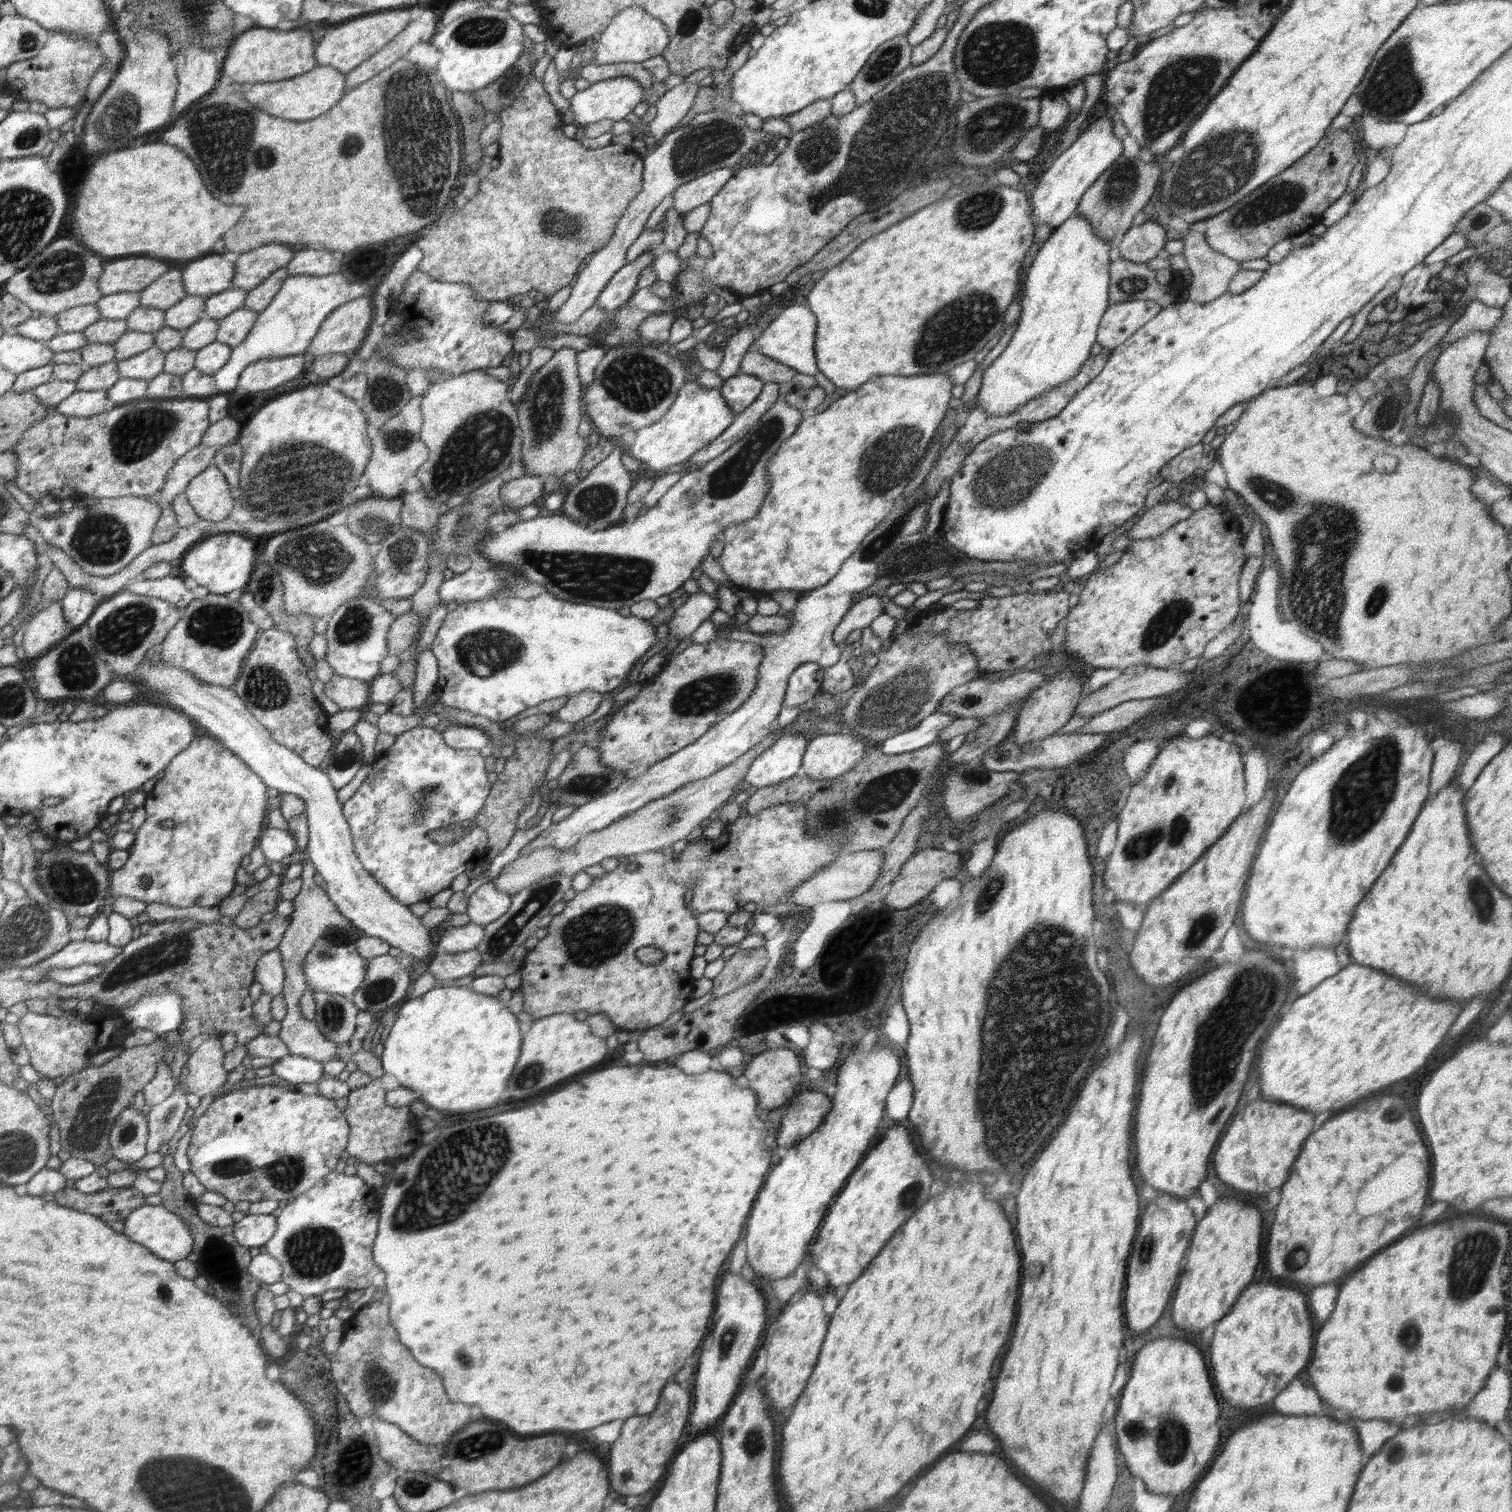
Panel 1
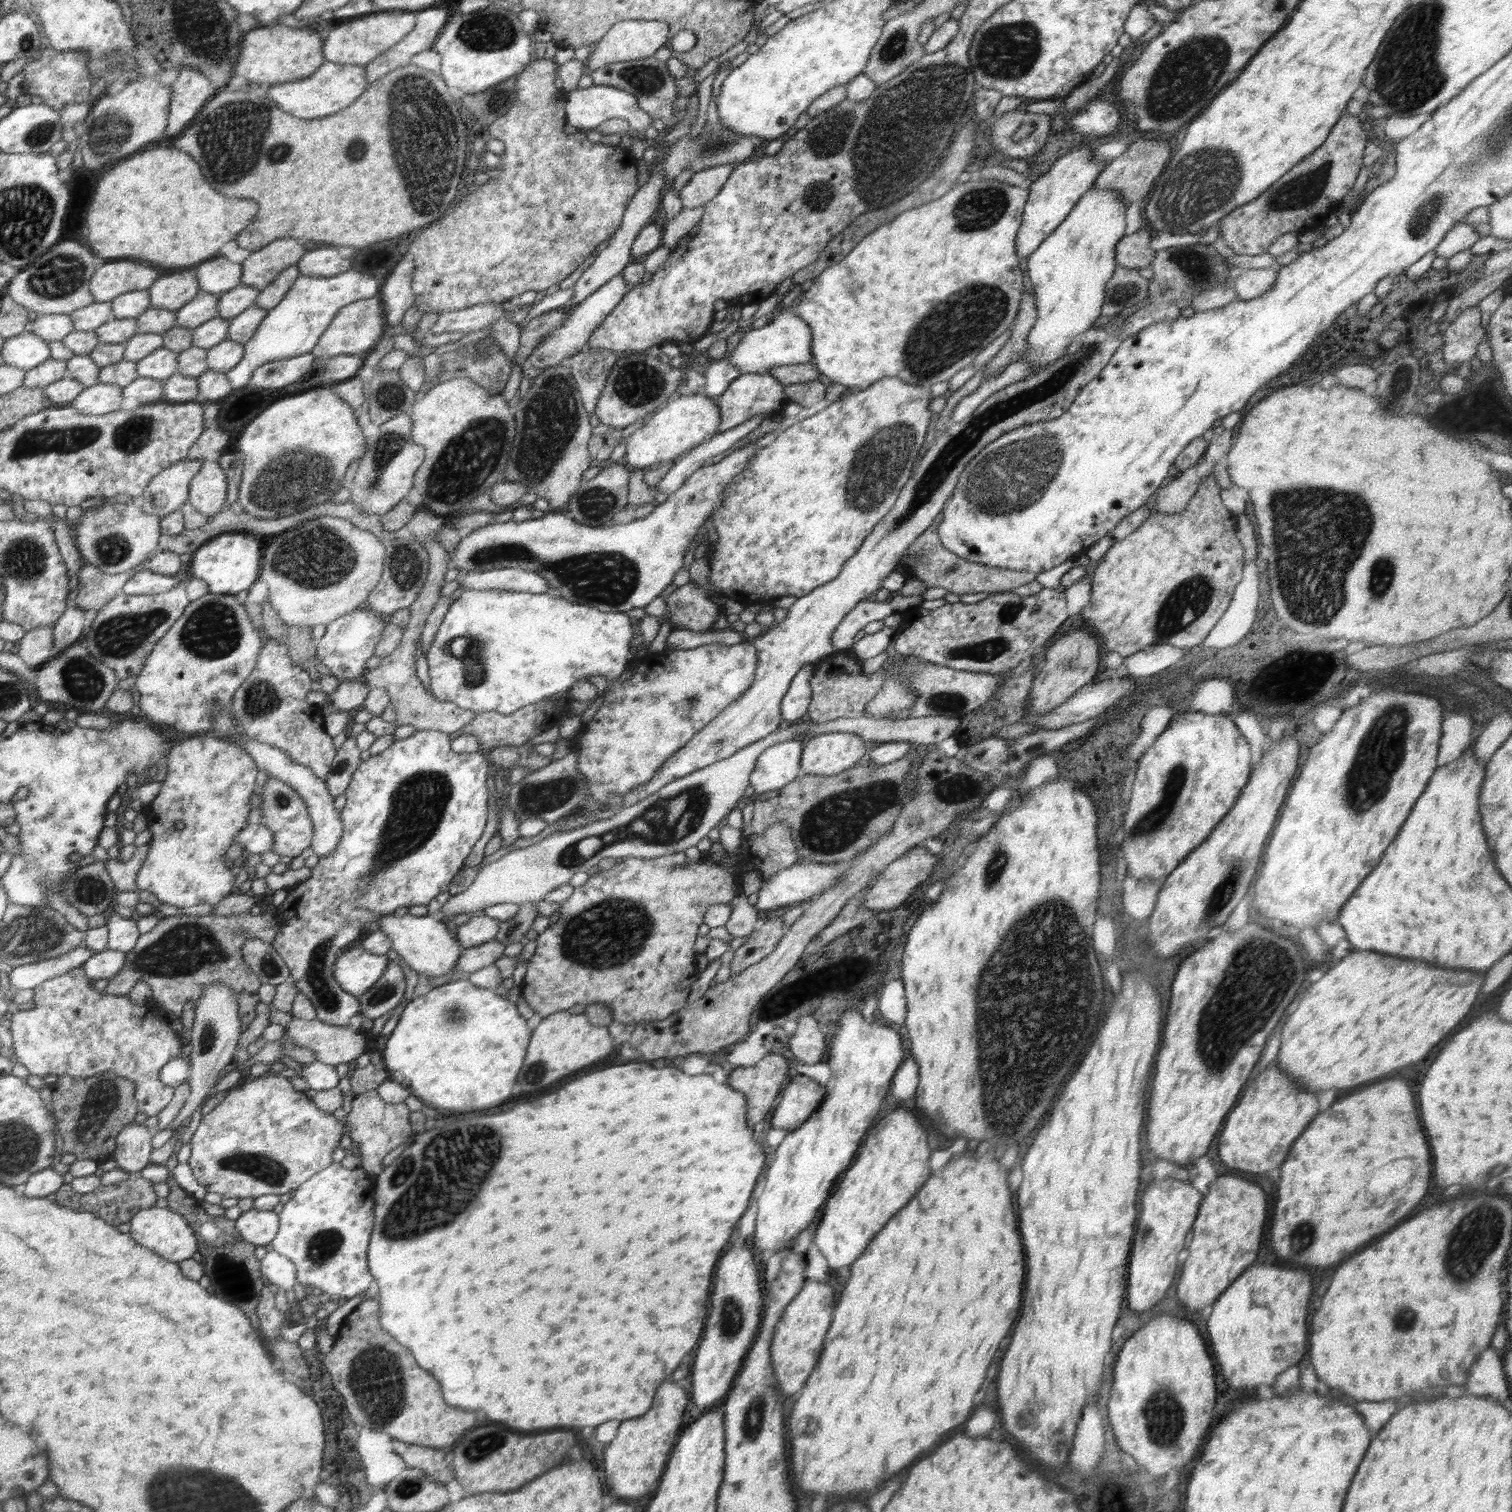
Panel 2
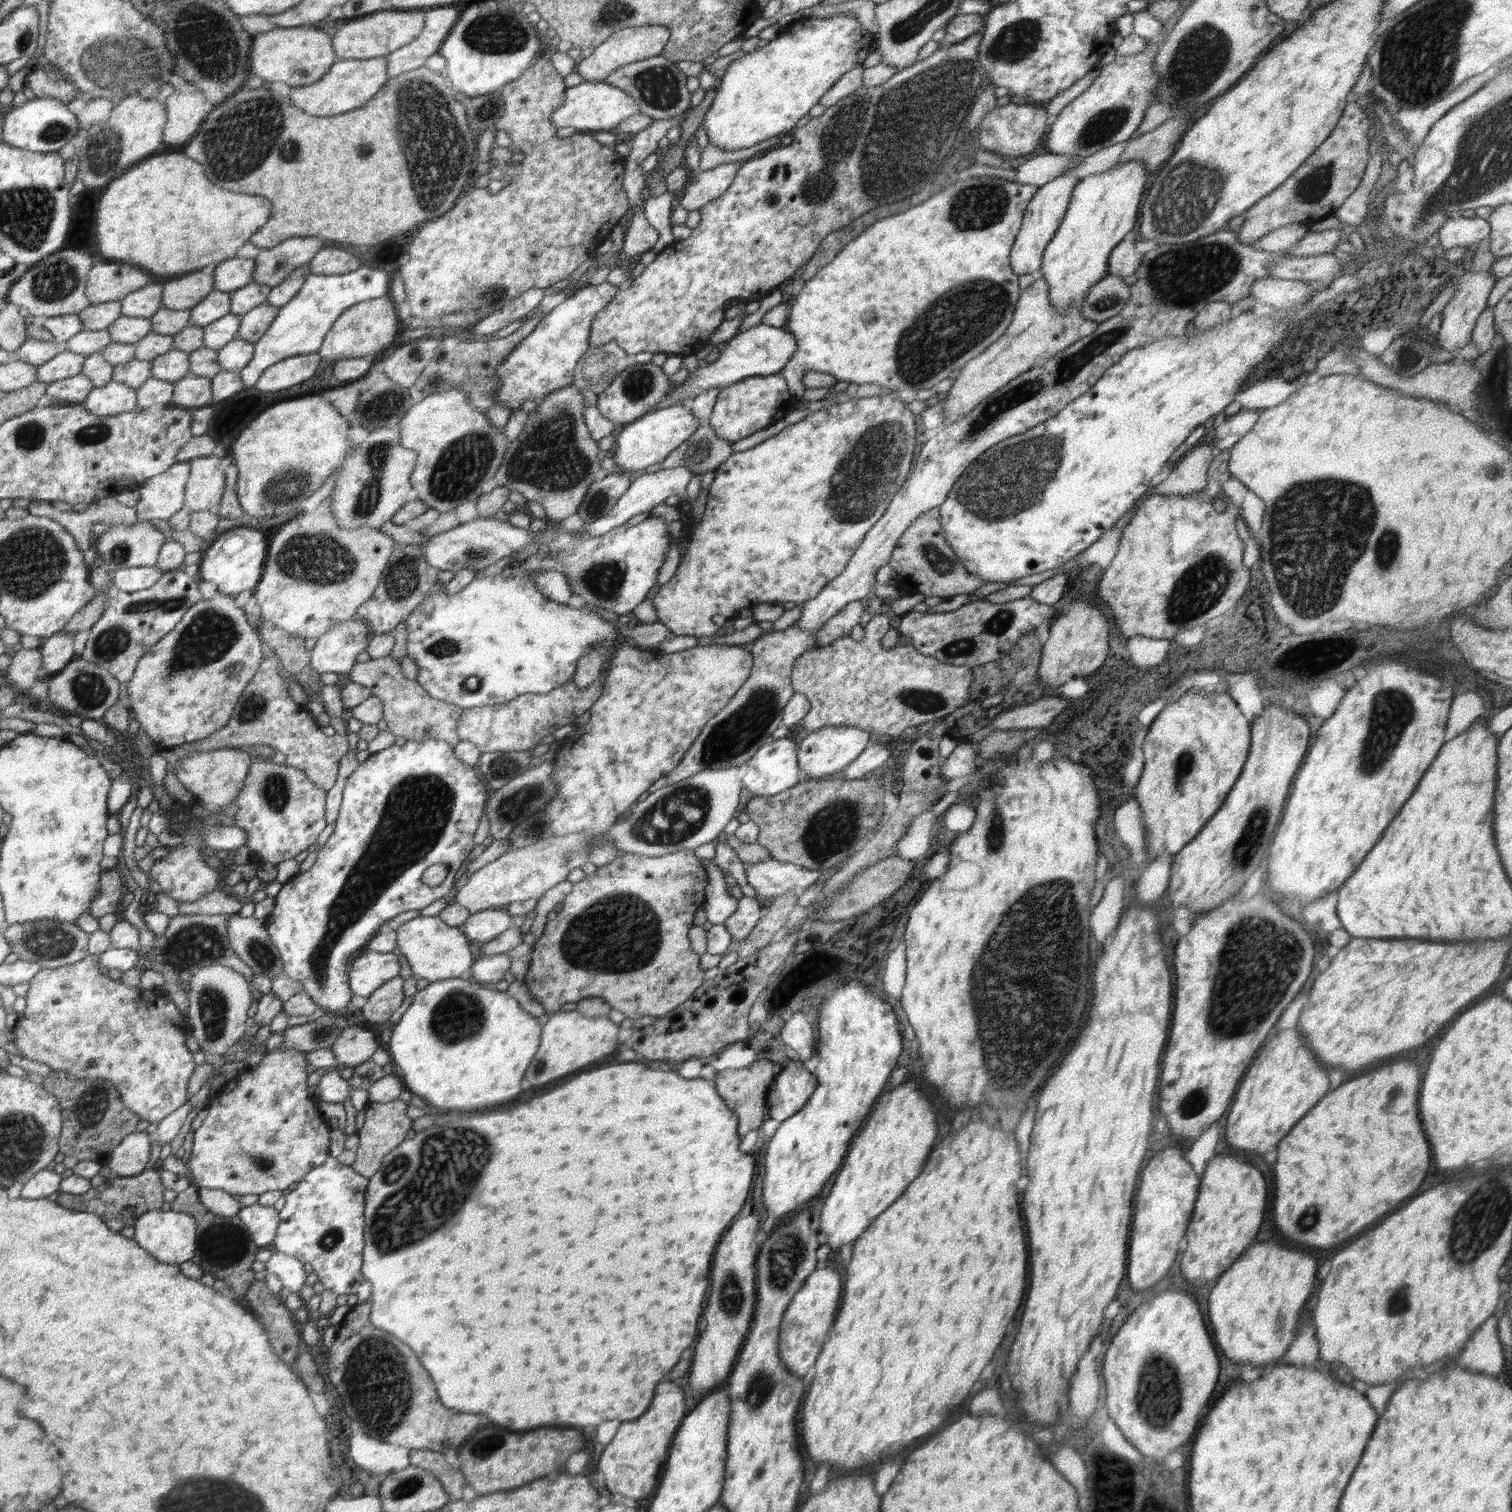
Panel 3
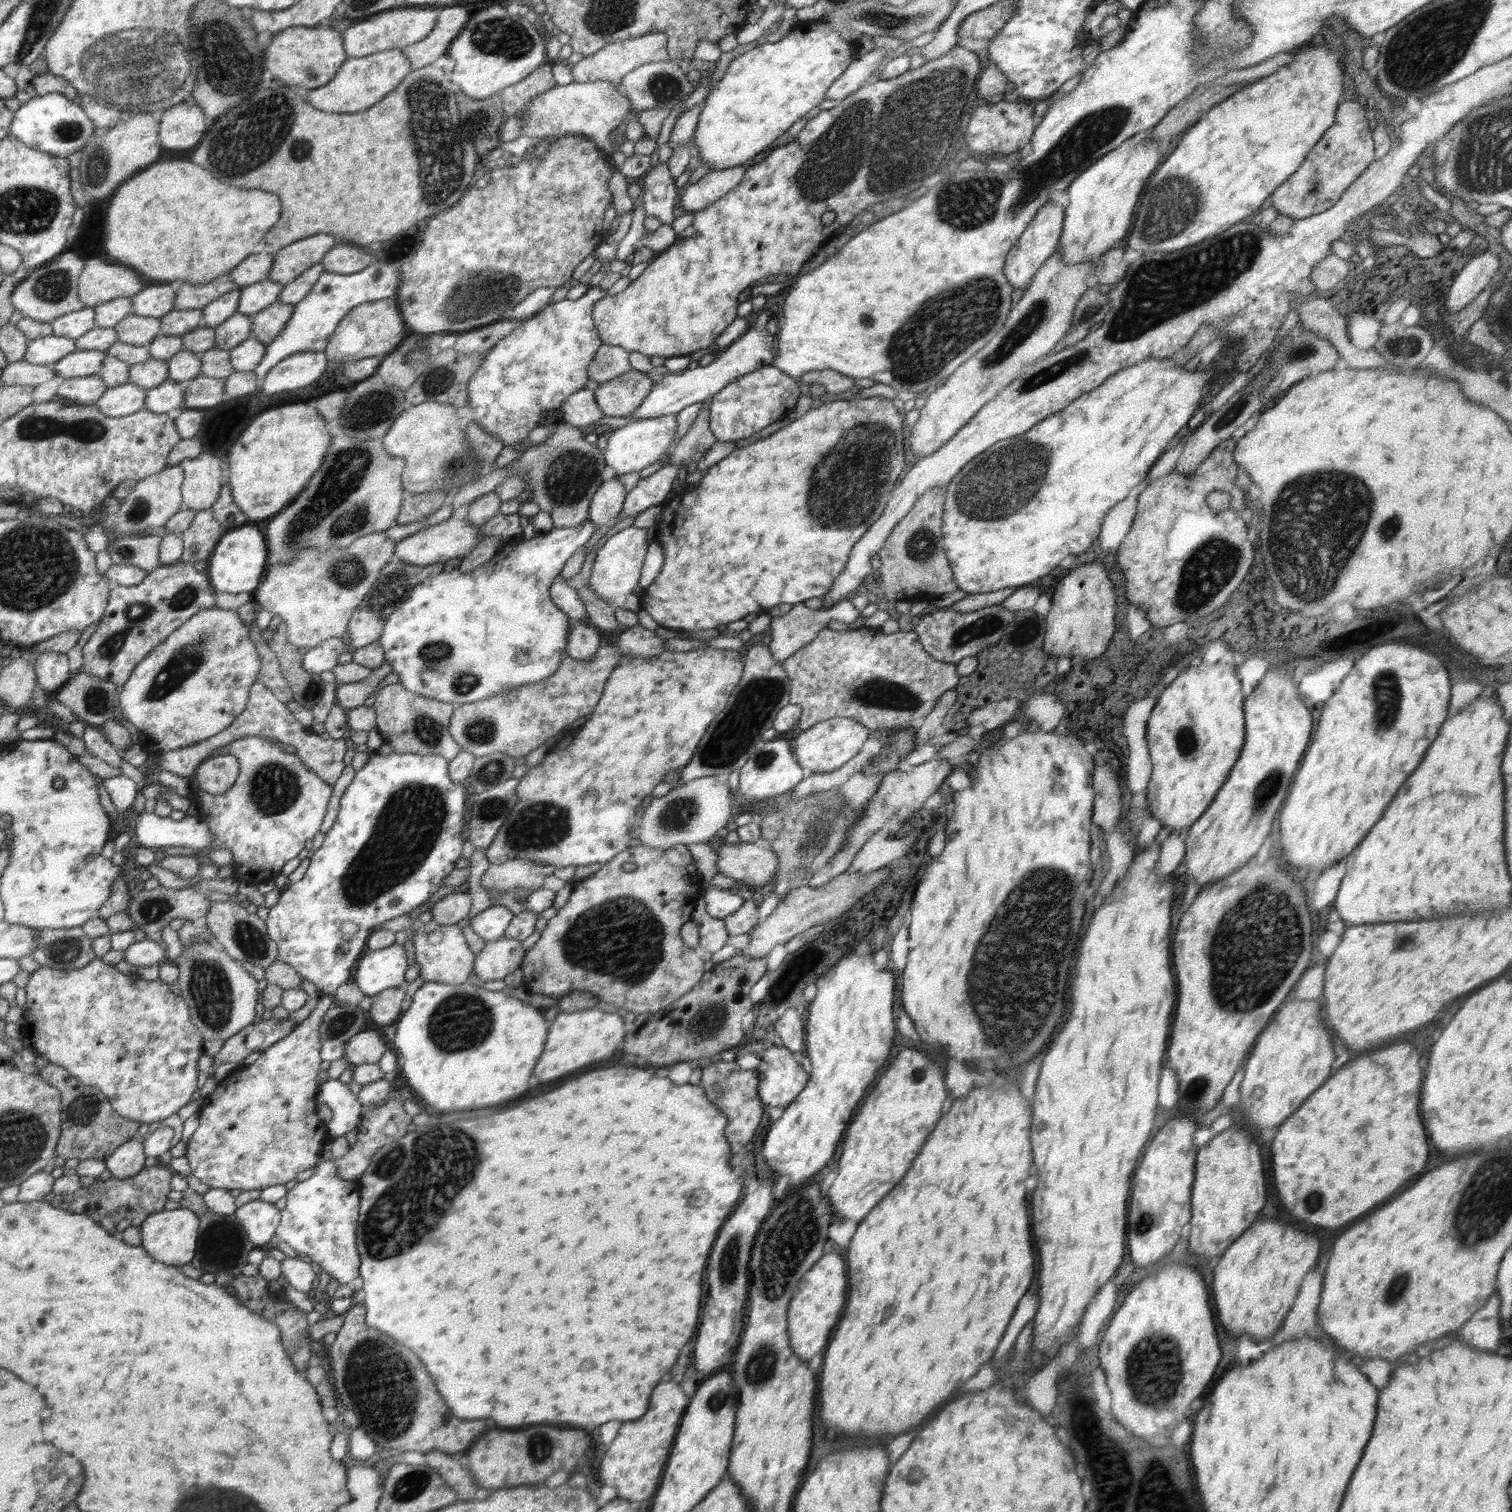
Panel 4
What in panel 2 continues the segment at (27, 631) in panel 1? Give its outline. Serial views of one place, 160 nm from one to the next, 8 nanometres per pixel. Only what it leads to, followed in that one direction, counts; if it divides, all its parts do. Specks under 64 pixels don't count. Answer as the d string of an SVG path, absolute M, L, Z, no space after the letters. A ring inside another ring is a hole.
M38 626L25 632L18 642L17 655L31 668L38 668L55 654L53 626Z

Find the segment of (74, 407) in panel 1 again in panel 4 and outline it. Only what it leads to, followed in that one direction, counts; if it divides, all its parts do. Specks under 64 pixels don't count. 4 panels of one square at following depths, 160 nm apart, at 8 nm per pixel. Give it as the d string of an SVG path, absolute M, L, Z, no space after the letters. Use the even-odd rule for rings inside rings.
M124 383L107 391L94 403L103 416L112 418L134 414L144 409L148 390L132 383Z

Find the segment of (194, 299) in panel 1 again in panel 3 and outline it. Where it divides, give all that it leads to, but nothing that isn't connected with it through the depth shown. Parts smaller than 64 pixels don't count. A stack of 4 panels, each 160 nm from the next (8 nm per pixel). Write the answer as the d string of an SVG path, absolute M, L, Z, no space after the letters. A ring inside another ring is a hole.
M214 289L194 308L190 309L189 324L205 327L207 324L226 316L229 312L231 293Z

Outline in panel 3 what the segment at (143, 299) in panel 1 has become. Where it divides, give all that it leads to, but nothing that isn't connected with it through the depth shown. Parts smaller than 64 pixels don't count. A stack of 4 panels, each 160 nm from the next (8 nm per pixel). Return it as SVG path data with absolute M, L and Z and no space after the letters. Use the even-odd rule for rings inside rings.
M207 266L166 282L161 292L161 301L164 307L172 310L191 309L214 289L215 275L212 266Z

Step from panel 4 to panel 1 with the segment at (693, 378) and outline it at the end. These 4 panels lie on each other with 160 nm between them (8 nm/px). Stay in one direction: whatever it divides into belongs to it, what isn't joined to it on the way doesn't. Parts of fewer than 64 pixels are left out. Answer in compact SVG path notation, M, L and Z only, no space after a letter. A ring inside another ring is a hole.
M795 303L782 309L768 328L757 333L751 350L795 368L798 373L812 376L818 372L815 356L816 329L817 318L810 307Z

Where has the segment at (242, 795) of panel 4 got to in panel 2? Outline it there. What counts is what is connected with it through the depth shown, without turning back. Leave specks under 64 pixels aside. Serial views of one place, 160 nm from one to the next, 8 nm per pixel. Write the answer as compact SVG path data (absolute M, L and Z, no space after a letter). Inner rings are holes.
M269 778L258 795L262 797L262 805L259 808L263 817L260 824L273 834L273 852L280 857L289 856L292 859L302 854L311 845L310 840L315 837L316 828L311 821L310 810L307 810L307 803L300 798L298 790L294 790L283 780Z

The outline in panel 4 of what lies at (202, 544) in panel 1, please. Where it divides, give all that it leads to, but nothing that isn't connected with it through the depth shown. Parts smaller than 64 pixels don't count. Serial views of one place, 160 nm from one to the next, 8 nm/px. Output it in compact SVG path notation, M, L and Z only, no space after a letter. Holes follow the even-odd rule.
M242 526L234 532L224 532L216 543L206 569L206 574L216 591L229 594L255 592L260 585L266 558L270 558L270 550L266 550L266 543L262 532L254 526Z

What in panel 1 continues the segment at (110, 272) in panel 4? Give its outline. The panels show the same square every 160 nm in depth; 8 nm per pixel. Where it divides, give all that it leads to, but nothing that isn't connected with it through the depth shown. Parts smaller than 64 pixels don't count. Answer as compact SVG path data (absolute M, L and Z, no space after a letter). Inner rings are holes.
M157 258L110 260L99 281L100 291L103 296L119 292L140 292L168 271L168 266Z

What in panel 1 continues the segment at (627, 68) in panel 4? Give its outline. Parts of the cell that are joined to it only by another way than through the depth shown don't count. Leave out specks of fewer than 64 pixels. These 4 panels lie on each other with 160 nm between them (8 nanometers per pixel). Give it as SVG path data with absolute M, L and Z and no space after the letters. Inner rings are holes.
M631 6L624 9L611 21L611 24L600 33L600 39L595 42L594 65L604 65L616 62L642 62L658 57L670 44L670 35L665 24L644 10L644 7Z

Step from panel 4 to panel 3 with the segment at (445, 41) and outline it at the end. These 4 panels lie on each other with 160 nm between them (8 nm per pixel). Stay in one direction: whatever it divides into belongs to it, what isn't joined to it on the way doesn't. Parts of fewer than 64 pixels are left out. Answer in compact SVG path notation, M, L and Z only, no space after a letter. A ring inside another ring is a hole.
M452 6L430 8L425 14L423 29L410 44L385 55L388 64L388 79L405 72L424 67L424 61L446 40L448 33L458 22L458 10Z

